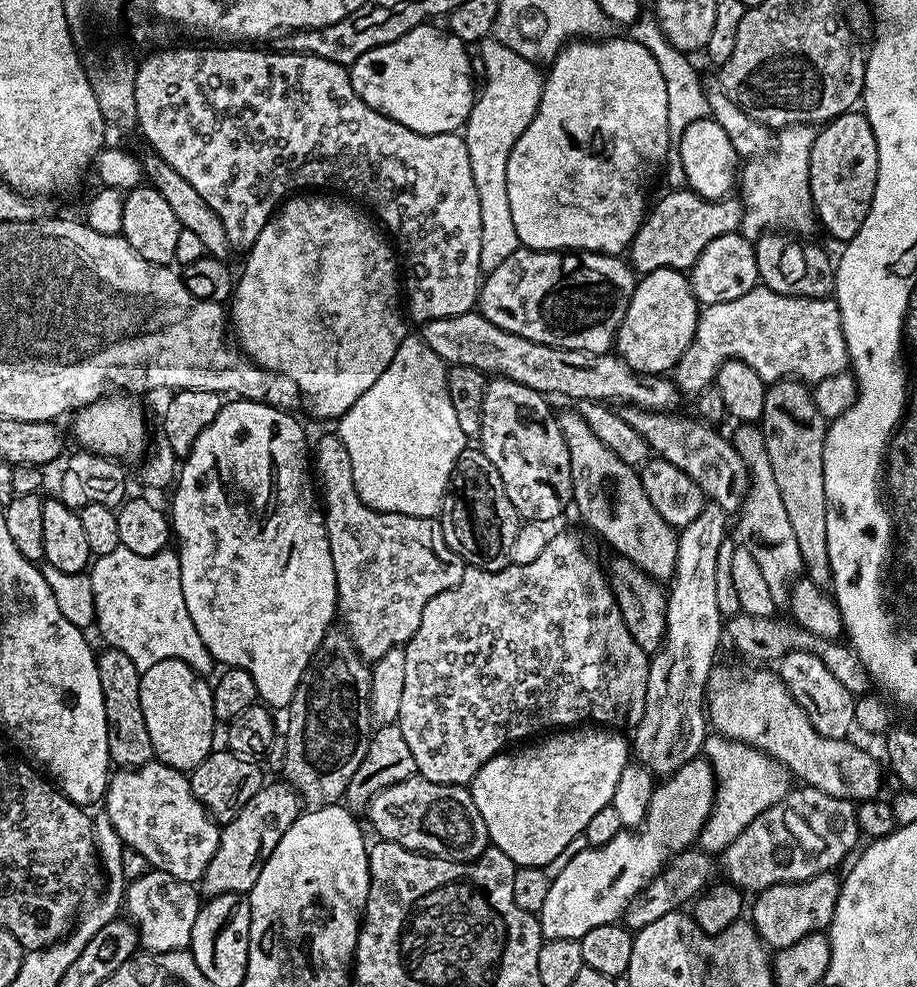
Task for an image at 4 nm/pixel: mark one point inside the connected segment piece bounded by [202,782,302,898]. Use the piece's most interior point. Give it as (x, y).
(245, 843)

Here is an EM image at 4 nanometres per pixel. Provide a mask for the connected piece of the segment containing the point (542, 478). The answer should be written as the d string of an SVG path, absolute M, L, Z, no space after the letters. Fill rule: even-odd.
M504 376L489 379L482 398L478 447L486 454L486 458L490 458L490 462L494 462L494 470L498 470L502 486L506 486L506 498L510 498L514 510L528 522L556 520L572 504L570 452L566 450L557 413L552 413L552 408L547 402L549 403L545 393L530 390L530 386L522 386Z

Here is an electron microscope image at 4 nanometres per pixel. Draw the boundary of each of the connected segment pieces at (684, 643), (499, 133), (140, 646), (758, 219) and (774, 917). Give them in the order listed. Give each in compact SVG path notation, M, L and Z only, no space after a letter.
M709 503L686 527L678 532L678 558L676 569L667 589L668 609L666 610L666 630L664 642L648 661L648 681L646 682L646 706L642 718L637 722L630 748L635 759L643 764L653 777L667 778L673 772L701 755L706 735L706 693L708 679L717 663L716 651L722 640L722 617L718 610L718 597L714 583L718 570L718 550L729 535L729 517L716 504Z
M489 38L479 45L480 60L484 63L484 88L479 89L476 100L468 115L468 122L462 129L466 146L470 150L470 174L474 174L474 186L478 190L478 206L482 210L482 254L480 255L480 271L487 274L493 272L510 254L521 247L518 230L514 230L514 217L510 215L510 198L506 195L506 162L510 162L510 150L514 150L514 142L522 138L522 130L530 126L534 114L538 110L538 102L542 98L544 76L541 69L531 60L522 58L516 49L506 46L499 38Z
M120 546L111 554L95 557L88 570L94 595L94 622L109 647L126 654L135 668L141 673L150 670L157 662L180 660L186 662L195 672L203 676L209 674L216 661L206 644L199 637L197 627L190 618L182 595L181 560L179 553L172 548L159 551L154 555L135 554Z
M795 124L775 133L770 151L749 159L738 172L738 193L744 213L739 233L755 241L766 232L783 230L789 234L817 231L818 221L810 194L810 150L817 129L810 124Z
M835 871L823 872L809 880L775 884L755 893L750 904L750 923L756 927L760 940L772 950L794 946L798 938L811 932L824 932L832 924L834 906L838 906L841 877Z

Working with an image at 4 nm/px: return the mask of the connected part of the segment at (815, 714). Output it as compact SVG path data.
M792 652L778 661L778 675L780 681L788 687L794 702L806 710L806 718L826 738L843 740L849 735L848 731L857 723L858 704L850 690L846 690L841 682L834 678L834 674L826 670L826 665L812 653Z

